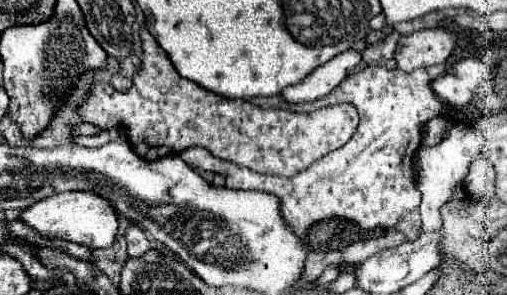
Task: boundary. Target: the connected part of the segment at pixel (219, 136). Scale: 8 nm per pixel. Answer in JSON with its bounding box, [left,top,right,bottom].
[78,28,358,178]

